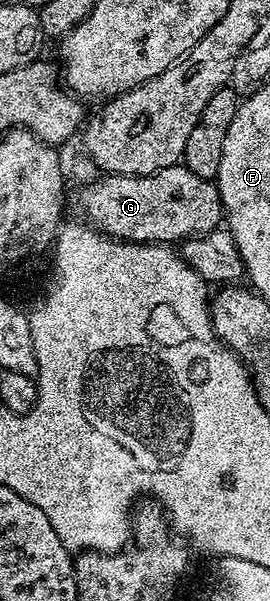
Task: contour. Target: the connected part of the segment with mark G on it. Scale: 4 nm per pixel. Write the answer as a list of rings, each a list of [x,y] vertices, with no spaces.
[[[182,164],[162,168],[151,175],[108,173],[99,177],[78,187],[75,210],[86,225],[109,238],[144,244],[179,244],[197,234],[220,229],[224,221],[218,185],[210,178],[189,172]]]

